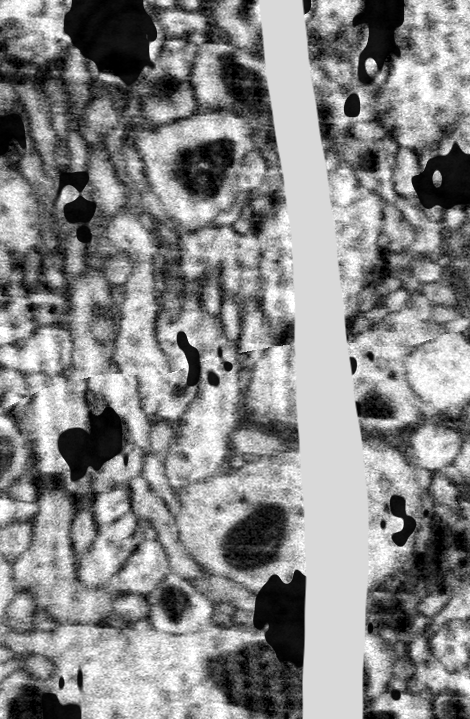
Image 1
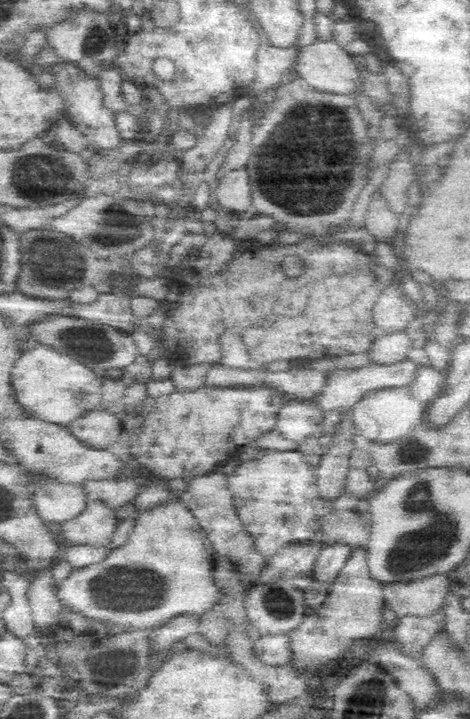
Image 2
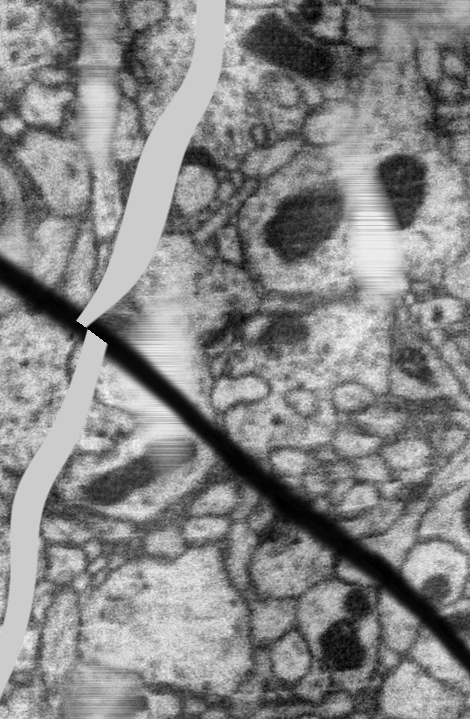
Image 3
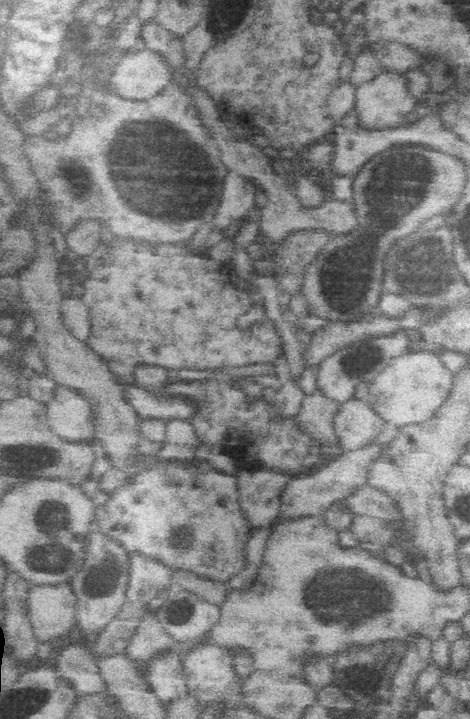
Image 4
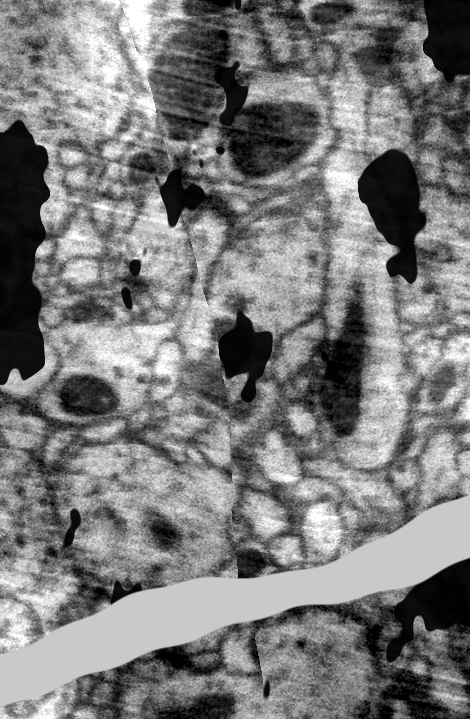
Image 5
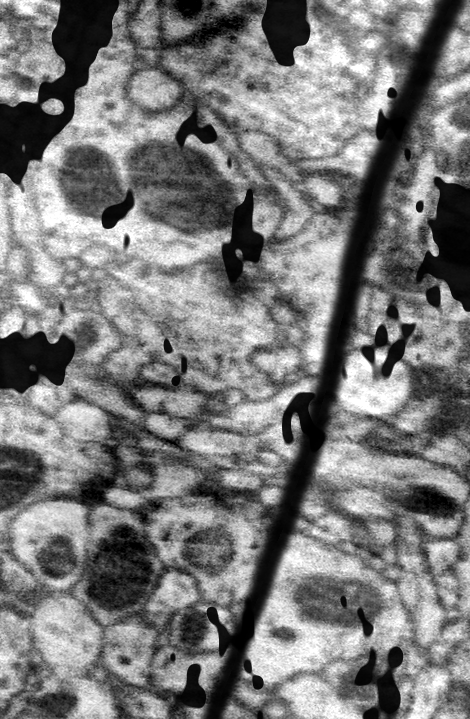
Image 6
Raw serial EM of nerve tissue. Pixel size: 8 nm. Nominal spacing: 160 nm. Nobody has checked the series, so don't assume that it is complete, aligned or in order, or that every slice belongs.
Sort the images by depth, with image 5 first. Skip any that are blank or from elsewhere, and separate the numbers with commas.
5, 1, 2, 4, 6, 3

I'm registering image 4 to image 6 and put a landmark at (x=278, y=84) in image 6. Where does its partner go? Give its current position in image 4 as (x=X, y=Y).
(x=259, y=78)

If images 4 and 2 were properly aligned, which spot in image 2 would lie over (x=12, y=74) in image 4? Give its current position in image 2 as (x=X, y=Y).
(x=457, y=74)

